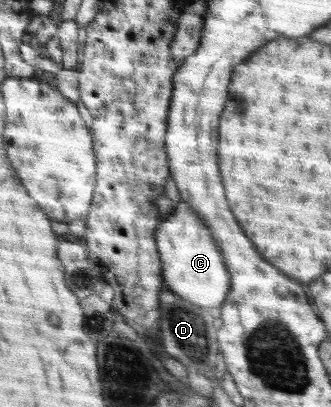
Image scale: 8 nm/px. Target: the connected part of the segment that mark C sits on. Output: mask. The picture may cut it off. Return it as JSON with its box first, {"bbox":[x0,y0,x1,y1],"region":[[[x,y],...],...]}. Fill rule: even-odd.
{"bbox":[156,200,231,310],"region":[[[181,200],[173,213],[167,219],[161,221],[156,230],[156,245],[159,249],[160,260],[163,262],[163,284],[166,284],[173,294],[186,300],[187,303],[209,310],[220,307],[224,303],[228,292],[231,290],[231,273],[225,265],[223,251],[221,251],[215,235],[204,223],[203,217],[199,217],[199,213],[192,208],[191,204]]]}

